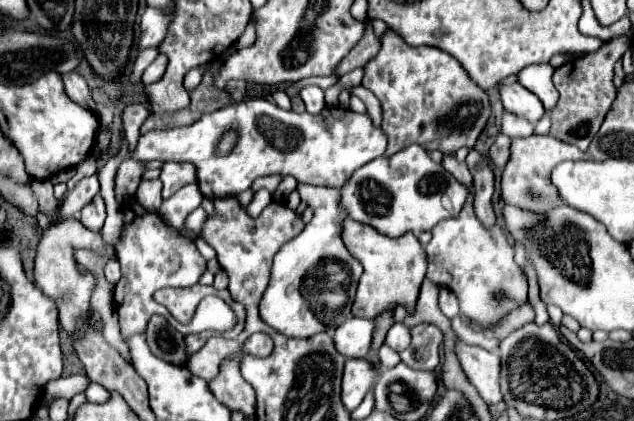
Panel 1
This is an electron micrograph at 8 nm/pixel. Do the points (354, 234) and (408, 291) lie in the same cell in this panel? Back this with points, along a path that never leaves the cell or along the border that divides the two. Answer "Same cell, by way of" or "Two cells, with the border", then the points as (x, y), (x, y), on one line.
Same cell, by way of (360, 247), (381, 266)

